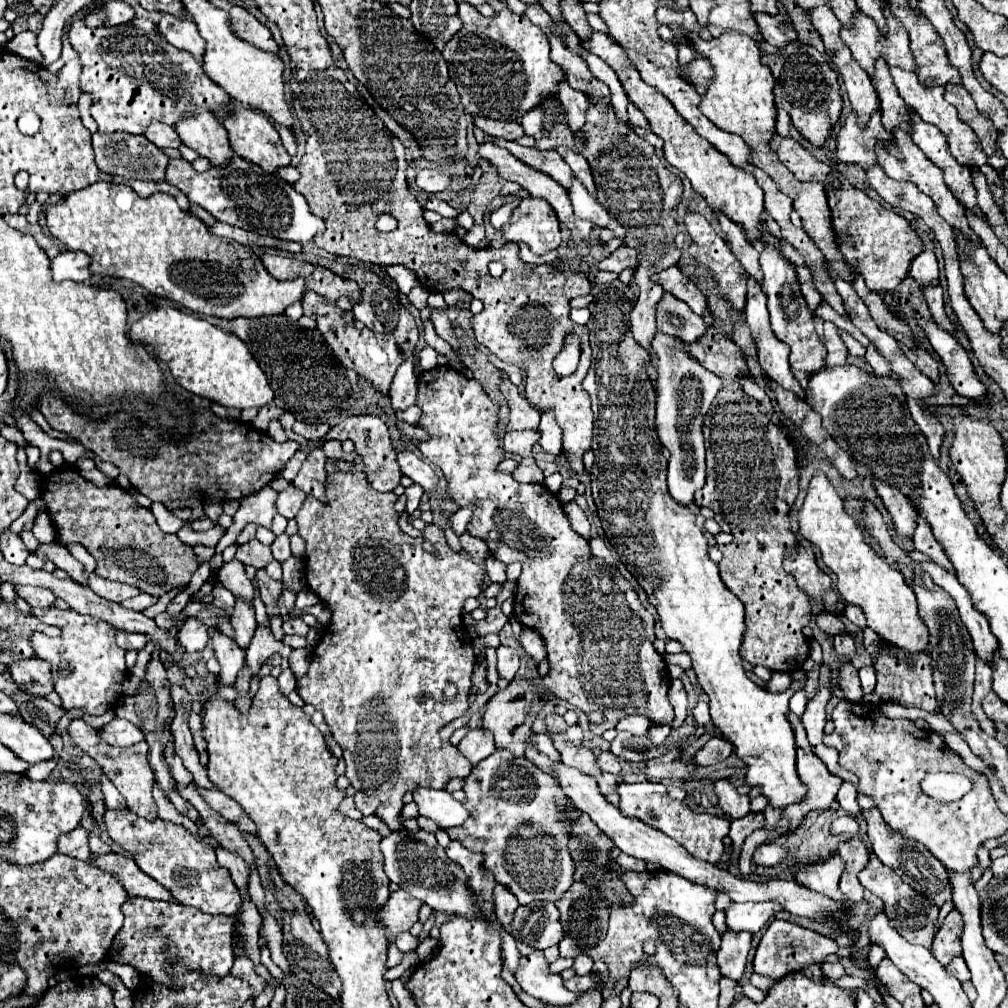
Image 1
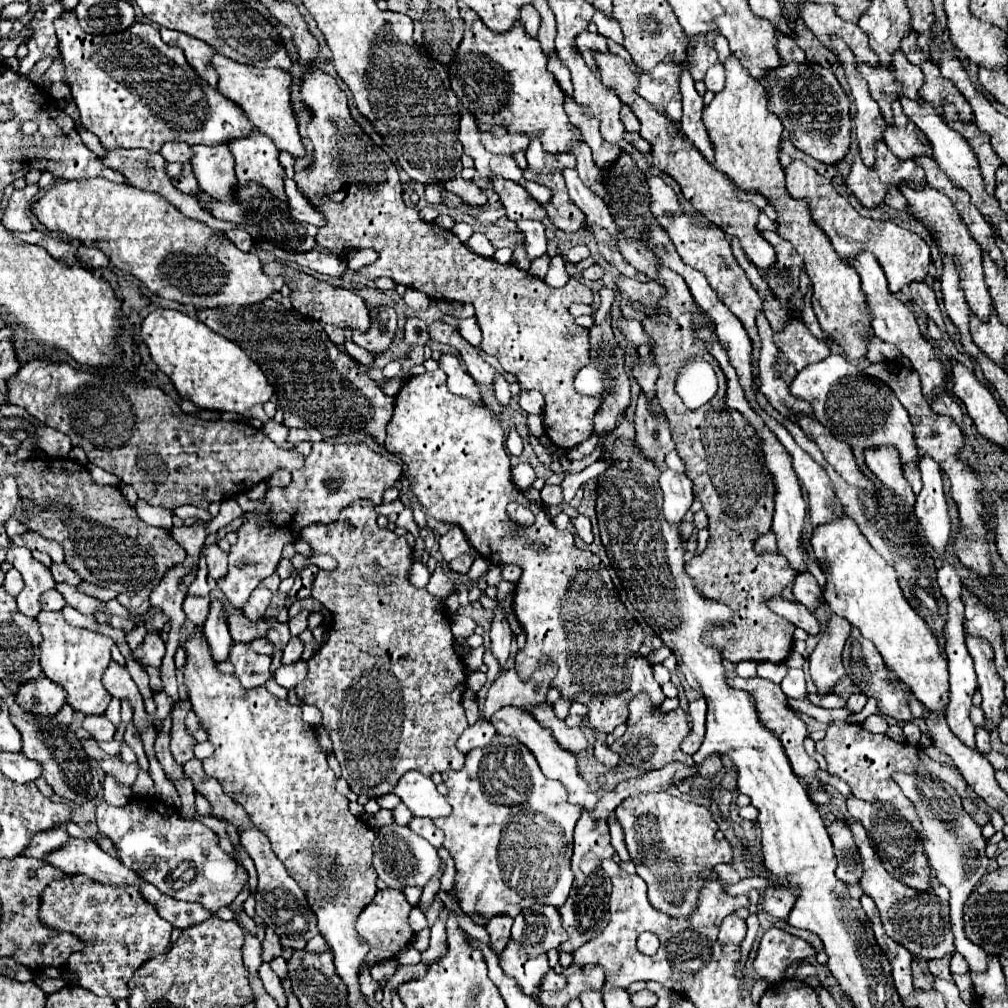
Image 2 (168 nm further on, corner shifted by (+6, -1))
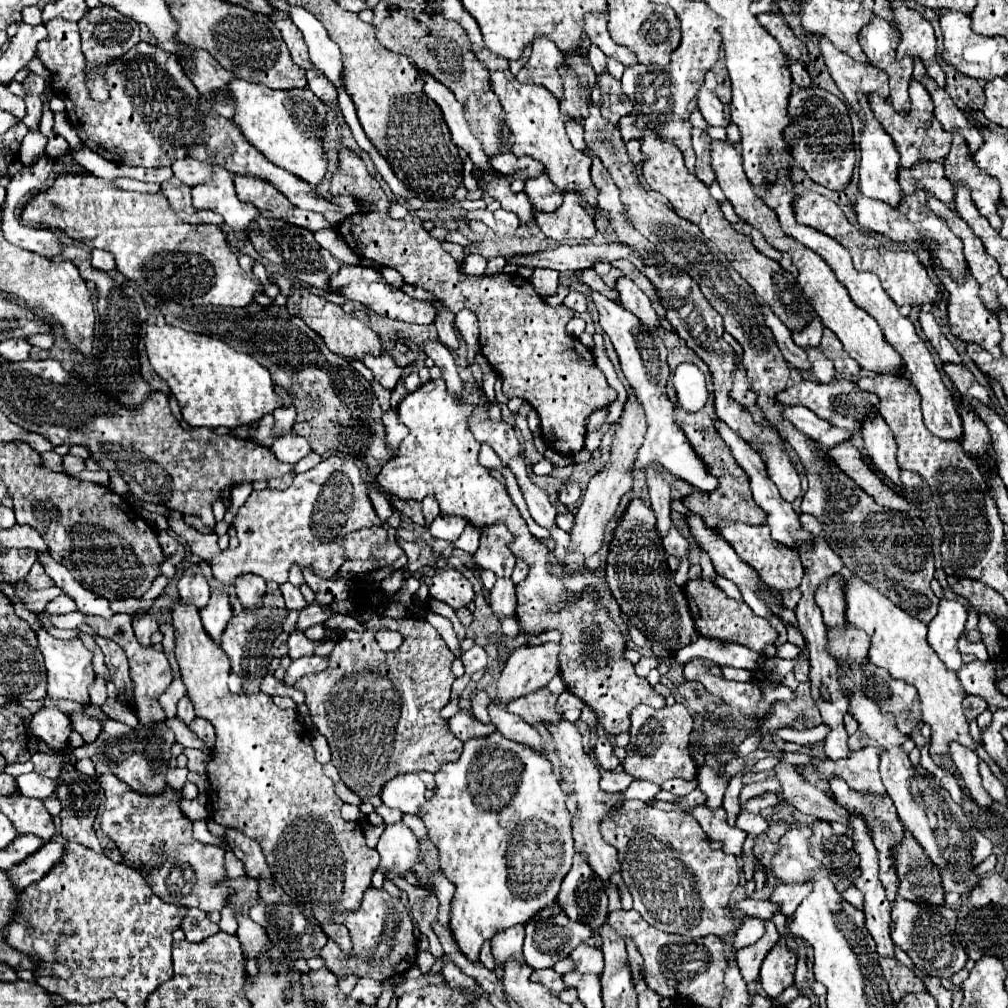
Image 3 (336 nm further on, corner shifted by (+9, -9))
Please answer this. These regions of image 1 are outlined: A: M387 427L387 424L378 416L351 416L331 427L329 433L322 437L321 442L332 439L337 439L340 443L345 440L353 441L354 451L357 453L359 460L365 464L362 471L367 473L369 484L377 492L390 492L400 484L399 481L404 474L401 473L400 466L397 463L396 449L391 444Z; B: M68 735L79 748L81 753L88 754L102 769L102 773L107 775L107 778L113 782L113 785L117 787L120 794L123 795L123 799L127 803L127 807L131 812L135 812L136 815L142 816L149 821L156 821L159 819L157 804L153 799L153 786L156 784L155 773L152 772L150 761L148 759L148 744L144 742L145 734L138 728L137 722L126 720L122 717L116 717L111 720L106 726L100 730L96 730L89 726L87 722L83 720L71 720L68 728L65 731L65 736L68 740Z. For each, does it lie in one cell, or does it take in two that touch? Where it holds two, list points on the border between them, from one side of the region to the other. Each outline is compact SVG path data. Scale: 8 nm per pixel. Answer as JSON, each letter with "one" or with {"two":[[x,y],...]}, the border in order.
{"A":"one","B":{"two":[[99,730],[98,734],[111,745],[127,747],[133,743],[143,741]]}}

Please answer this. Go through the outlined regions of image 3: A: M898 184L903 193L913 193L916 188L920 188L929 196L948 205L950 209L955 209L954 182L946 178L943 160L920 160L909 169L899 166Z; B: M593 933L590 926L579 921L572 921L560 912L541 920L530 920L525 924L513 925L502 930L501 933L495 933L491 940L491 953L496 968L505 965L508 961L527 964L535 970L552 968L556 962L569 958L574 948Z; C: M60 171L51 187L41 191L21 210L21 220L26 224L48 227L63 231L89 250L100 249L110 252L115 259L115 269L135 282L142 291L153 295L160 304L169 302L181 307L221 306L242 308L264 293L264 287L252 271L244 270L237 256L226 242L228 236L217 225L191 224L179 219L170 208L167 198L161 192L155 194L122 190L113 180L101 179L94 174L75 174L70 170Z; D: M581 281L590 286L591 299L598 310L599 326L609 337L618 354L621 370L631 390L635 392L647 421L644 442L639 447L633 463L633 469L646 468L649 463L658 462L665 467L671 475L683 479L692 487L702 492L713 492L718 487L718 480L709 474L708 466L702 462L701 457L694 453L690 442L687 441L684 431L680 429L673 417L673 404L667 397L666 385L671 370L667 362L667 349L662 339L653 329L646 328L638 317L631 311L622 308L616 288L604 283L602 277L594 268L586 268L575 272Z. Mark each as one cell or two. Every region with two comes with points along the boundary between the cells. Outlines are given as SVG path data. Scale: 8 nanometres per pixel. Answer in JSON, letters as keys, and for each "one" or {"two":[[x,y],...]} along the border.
{"A":"one","B":{"two":[[524,924],[522,955],[526,963]]},"C":"one","D":{"two":[[591,291],[596,290],[619,304]]}}

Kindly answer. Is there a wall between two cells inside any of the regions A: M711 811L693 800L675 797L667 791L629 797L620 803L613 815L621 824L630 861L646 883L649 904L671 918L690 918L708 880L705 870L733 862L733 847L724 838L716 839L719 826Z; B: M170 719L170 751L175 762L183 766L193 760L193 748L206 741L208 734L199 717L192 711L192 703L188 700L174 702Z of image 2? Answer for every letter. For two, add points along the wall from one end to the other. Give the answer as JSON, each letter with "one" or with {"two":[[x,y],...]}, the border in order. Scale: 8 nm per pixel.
{"A":"one","B":{"two":[[191,711],[185,717],[184,725],[185,729],[198,742]]}}

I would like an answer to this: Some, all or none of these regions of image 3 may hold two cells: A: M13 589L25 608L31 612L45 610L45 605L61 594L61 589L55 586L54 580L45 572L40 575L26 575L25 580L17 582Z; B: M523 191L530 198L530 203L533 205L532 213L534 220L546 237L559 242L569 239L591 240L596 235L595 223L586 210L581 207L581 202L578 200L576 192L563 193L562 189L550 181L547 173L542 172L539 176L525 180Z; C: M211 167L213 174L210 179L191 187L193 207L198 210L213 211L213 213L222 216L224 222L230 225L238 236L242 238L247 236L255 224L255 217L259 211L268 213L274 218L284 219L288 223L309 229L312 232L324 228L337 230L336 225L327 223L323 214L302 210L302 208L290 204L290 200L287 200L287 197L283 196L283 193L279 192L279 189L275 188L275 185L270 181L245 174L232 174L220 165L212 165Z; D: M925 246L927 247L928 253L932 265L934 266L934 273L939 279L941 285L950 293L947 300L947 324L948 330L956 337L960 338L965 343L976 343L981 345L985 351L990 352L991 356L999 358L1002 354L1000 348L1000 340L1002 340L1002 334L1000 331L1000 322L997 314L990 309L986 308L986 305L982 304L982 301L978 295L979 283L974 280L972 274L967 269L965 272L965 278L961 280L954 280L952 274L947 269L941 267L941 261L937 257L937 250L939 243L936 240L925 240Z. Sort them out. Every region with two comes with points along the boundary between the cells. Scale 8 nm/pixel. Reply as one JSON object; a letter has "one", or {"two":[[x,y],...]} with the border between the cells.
{"A":{"two":[[25,580],[25,583],[32,589],[45,589],[49,586],[54,586]]},"B":{"two":[[564,193],[561,202],[552,211],[539,211],[533,208]]},"C":{"two":[[234,174],[232,181],[236,196],[241,201],[253,204],[259,210]]},"D":"one"}

